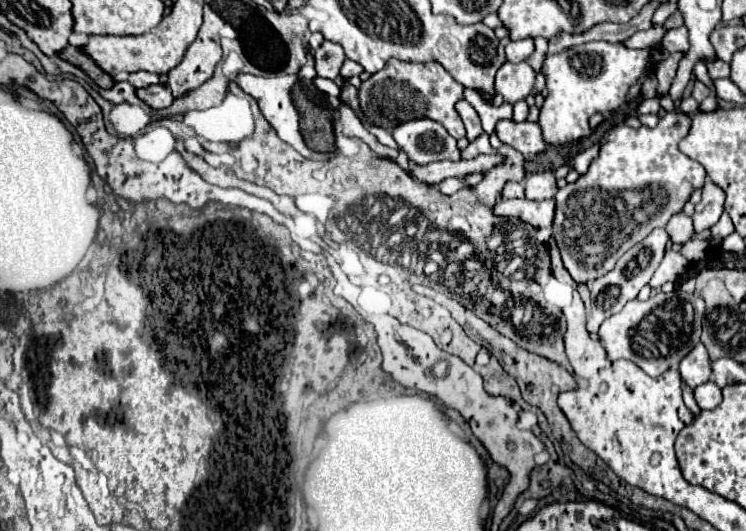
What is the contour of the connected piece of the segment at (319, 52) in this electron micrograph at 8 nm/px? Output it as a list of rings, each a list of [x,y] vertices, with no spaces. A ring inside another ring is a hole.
[[[324,41],[316,51],[314,51],[314,59],[316,59],[316,71],[320,77],[326,77],[326,79],[336,79],[340,69],[342,69],[342,63],[346,59],[344,55],[344,49],[332,41]]]

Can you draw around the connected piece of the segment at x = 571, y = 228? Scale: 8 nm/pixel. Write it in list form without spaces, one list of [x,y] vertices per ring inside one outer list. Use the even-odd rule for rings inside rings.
[[[672,111],[666,113],[656,127],[632,129],[626,125],[614,127],[600,143],[598,157],[590,163],[588,173],[576,183],[558,189],[556,193],[556,221],[554,221],[554,239],[562,253],[564,267],[578,283],[588,283],[604,277],[614,269],[614,263],[636,243],[648,237],[656,227],[666,227],[668,219],[682,211],[684,203],[690,199],[690,193],[704,185],[704,167],[698,161],[692,161],[680,153],[678,143],[688,135],[690,117]]]

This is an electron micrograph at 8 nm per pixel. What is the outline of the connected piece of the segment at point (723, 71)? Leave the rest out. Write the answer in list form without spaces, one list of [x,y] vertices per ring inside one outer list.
[[[716,59],[716,61],[712,61],[712,65],[708,65],[708,71],[710,71],[710,77],[712,77],[712,79],[728,77],[728,75],[730,75],[730,65]]]

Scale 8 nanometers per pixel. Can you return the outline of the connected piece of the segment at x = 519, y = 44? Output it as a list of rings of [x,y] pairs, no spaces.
[[[520,39],[520,41],[510,41],[506,45],[506,57],[508,61],[514,61],[514,53],[532,53],[532,39]]]

